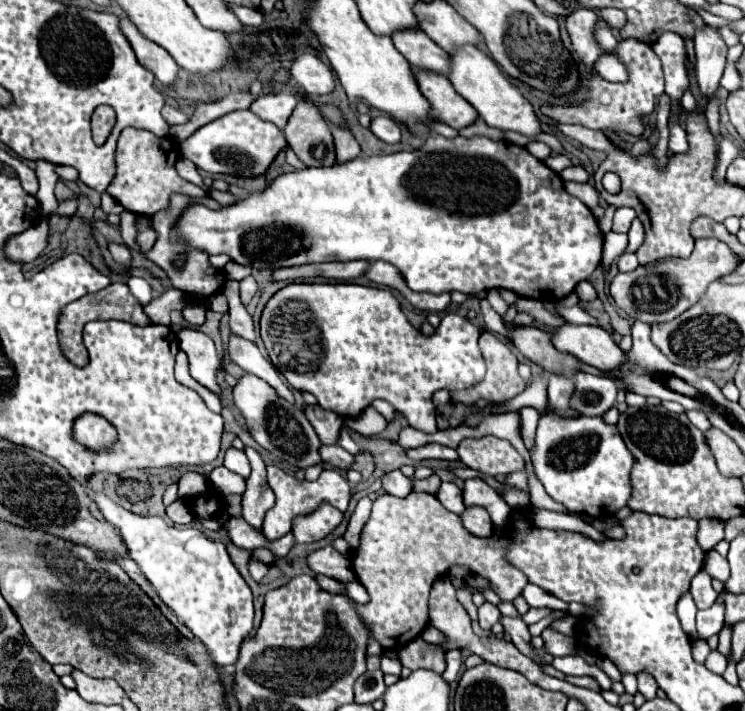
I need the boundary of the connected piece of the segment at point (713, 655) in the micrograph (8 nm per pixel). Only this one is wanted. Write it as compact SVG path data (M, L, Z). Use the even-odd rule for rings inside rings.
M710 652L710 656L706 658L706 662L704 662L704 666L710 670L710 672L714 672L714 674L722 674L724 670L726 670L726 658L720 654L720 652Z

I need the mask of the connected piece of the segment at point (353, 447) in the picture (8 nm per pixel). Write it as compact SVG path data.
M342 426L340 431L340 438L338 439L337 445L344 448L352 455L356 455L361 451L359 445L351 438L346 426Z

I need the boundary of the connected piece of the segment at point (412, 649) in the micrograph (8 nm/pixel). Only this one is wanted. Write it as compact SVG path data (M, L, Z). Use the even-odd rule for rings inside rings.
M422 638L412 640L408 646L400 650L400 662L402 666L410 670L428 668L442 674L446 669L445 652L440 646L428 644Z

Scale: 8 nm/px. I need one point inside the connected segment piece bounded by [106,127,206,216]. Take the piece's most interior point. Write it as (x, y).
(146, 177)

